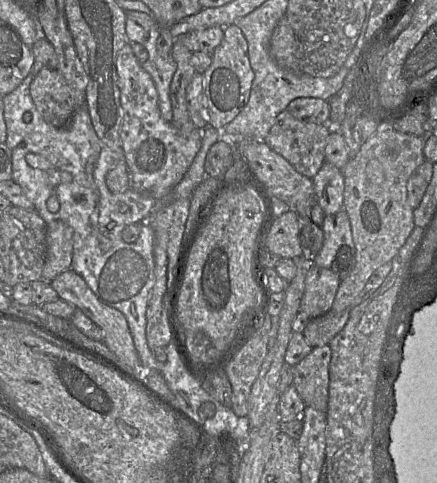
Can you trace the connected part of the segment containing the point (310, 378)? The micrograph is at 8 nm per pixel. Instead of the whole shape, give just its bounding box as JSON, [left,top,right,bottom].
[293,345,329,412]

